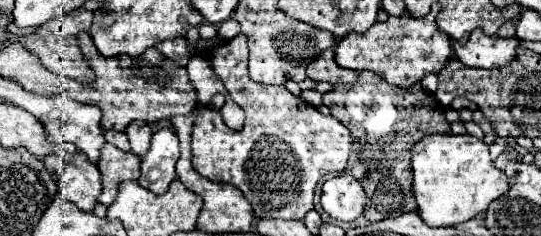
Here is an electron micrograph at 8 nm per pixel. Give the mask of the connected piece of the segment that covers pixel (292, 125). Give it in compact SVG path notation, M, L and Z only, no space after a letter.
M239 33L231 41L221 41L217 47L209 49L203 57L209 61L217 79L225 85L227 95L245 111L245 125L241 131L229 129L221 119L221 111L215 107L205 107L199 111L193 123L191 149L193 149L193 167L211 181L221 181L235 185L245 199L253 205L257 217L267 219L303 219L307 211L313 209L313 189L325 173L341 173L347 167L351 155L351 133L333 115L319 113L313 105L305 103L301 97L295 97L281 85L261 85L249 79L247 75L247 37Z

